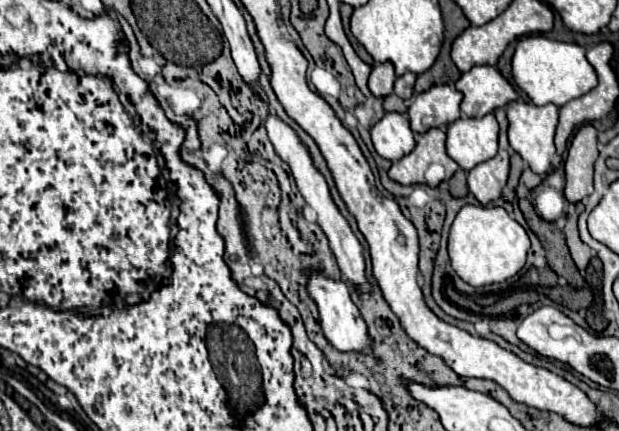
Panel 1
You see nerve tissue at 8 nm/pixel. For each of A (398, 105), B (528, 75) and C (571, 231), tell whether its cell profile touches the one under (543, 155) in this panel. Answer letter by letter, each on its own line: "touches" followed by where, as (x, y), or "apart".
A: apart
B: touches (541, 105)
C: apart

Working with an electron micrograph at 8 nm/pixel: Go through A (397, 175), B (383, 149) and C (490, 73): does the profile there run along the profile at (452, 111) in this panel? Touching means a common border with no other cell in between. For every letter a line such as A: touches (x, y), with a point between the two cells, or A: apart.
A: touches (429, 129)
B: touches (409, 125)
C: touches (461, 98)

